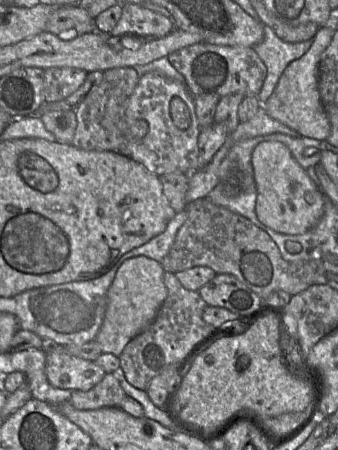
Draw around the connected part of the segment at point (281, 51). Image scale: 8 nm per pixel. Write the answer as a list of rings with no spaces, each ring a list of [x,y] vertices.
[[[263,25],[263,27],[264,38],[253,47],[267,68],[265,80],[257,95],[261,103],[265,103],[271,96],[287,65],[303,56],[311,47],[313,40],[285,42],[269,26]]]

